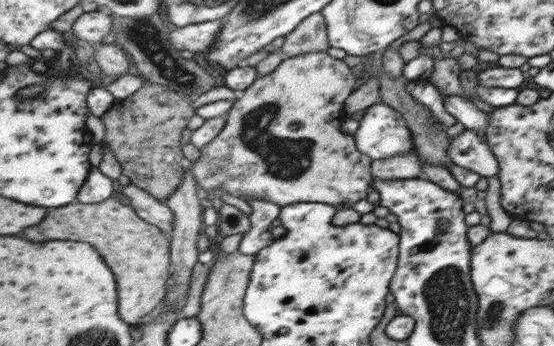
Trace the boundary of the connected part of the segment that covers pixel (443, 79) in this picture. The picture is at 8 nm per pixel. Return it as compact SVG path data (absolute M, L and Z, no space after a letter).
M456 58L434 59L434 70L429 77L429 82L433 84L442 94L460 95L467 100L469 95L465 93L460 84L459 75L461 68Z

